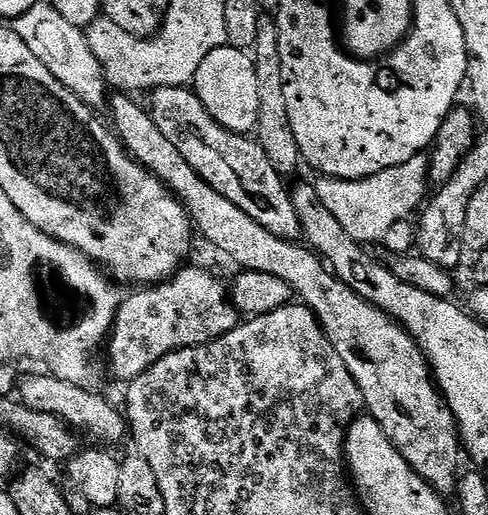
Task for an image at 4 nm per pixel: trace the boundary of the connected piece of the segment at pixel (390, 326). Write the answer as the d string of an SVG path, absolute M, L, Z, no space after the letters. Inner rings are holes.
M117 94L117 97L114 100L112 97L107 104L107 108L113 111L112 127L121 143L125 145L126 152L142 168L152 172L166 189L184 204L196 231L200 235L201 232L205 235L205 240L211 247L218 248L227 259L234 260L238 264L236 266L238 269L273 274L275 278L283 278L283 282L287 282L287 286L299 297L300 303L306 304L317 315L317 320L325 330L326 338L331 342L331 346L335 346L339 358L343 358L343 366L351 370L351 378L355 378L365 399L368 415L372 416L375 422L379 422L383 434L387 434L395 450L399 450L399 454L407 458L415 474L425 479L441 496L452 497L457 491L459 479L457 463L460 462L461 456L463 460L463 445L457 431L457 420L453 417L453 411L445 403L445 398L437 387L437 381L431 375L429 363L425 361L421 347L386 312L371 306L371 302L359 298L359 294L355 294L351 286L347 286L340 278L334 276L316 252L310 250L304 243L284 240L271 234L271 230L263 230L263 226L259 226L259 222L255 222L251 214L243 214L243 210L239 210L239 206L235 206L231 198L223 198L219 190L203 182L203 178L199 178L199 174L191 170L187 158L183 158L183 154L179 154L179 150L175 150L175 145L161 133L159 126L155 126L152 115L146 109L144 112L132 99L136 100L129 94Z

